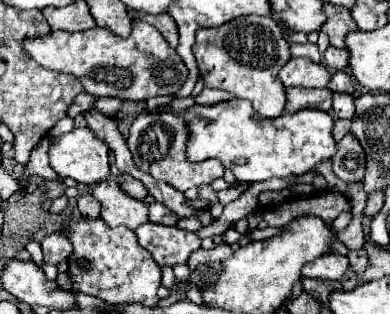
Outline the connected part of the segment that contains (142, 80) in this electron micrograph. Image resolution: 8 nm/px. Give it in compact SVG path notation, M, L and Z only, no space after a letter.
M132 21L130 37L122 39L108 29L94 27L80 33L52 31L46 37L22 41L22 49L42 67L70 73L80 79L86 93L94 97L116 97L144 101L156 95L174 95L186 81L188 69L166 39L146 21Z

